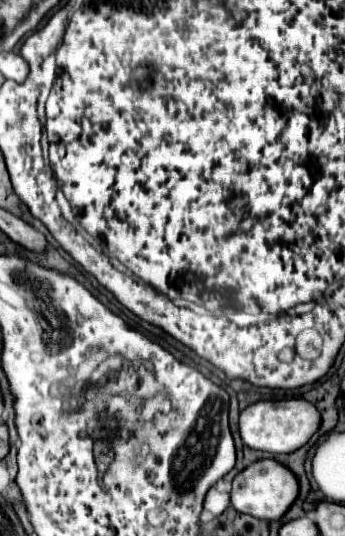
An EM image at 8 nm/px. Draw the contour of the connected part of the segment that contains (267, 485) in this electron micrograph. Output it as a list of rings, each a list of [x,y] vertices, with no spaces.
[[[259,460],[233,478],[231,506],[241,514],[249,514],[259,520],[279,520],[297,498],[297,490],[297,478],[293,478],[291,470],[285,470],[285,466],[275,460]]]

